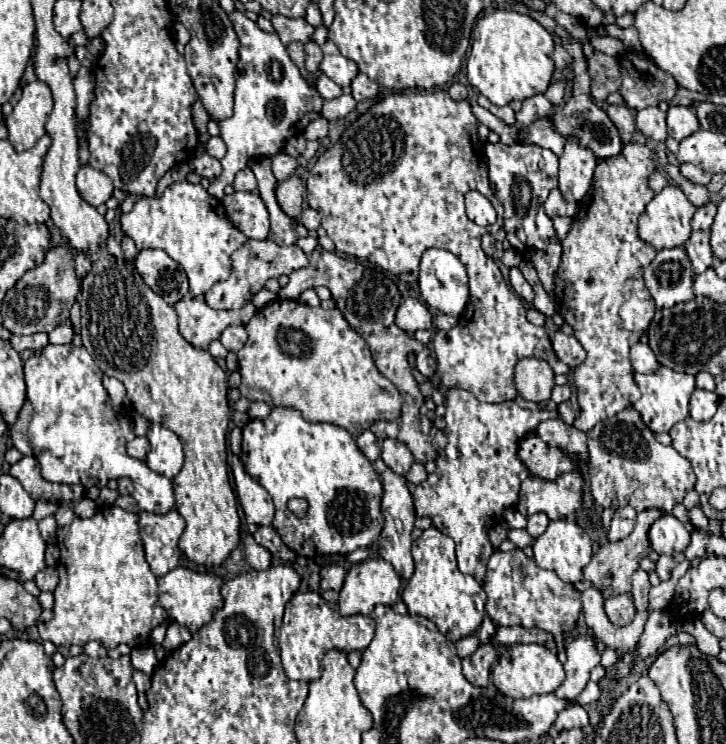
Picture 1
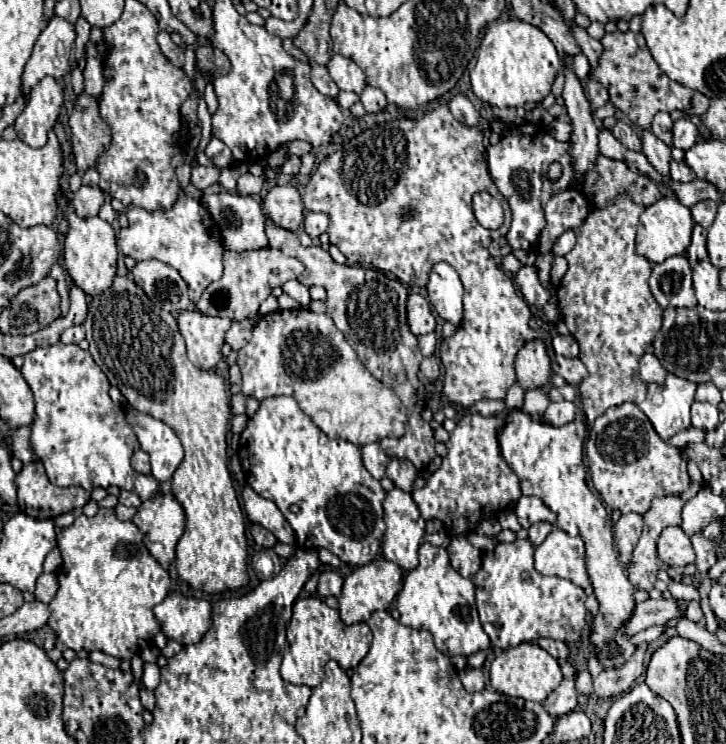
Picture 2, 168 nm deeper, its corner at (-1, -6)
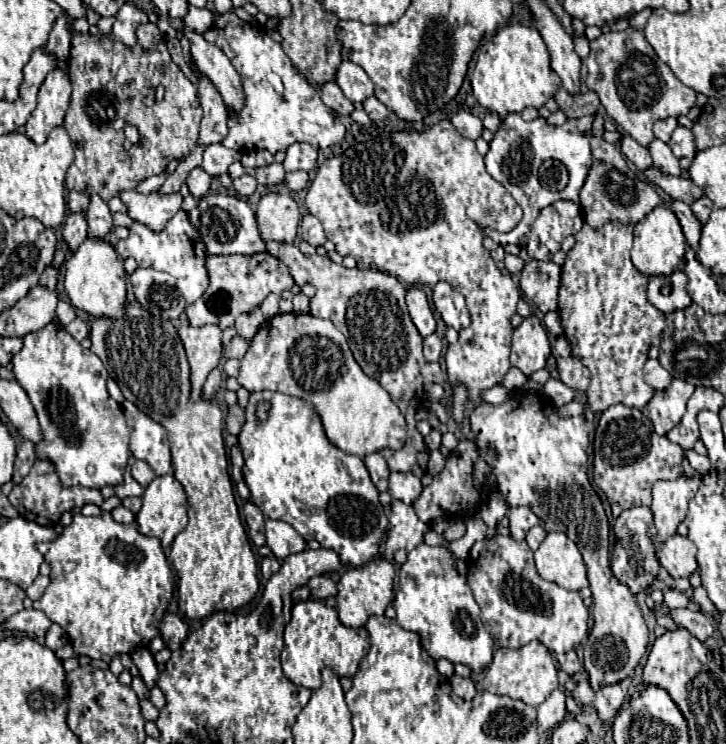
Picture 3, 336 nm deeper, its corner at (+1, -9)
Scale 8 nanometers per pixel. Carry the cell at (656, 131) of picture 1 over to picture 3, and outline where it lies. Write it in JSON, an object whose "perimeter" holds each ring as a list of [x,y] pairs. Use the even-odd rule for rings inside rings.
{"perimeter":[[[675,118],[659,120],[659,122],[655,122],[655,128],[653,128],[653,130],[655,130],[655,138],[659,138],[659,140],[663,140],[663,142],[669,142],[675,128],[677,128],[677,120],[675,120]]]}

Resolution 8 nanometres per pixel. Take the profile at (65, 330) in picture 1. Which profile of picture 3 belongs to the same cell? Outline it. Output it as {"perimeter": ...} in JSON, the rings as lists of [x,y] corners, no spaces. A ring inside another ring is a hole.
{"perimeter":[[[75,318],[71,324],[67,324],[67,332],[75,338],[75,340],[83,340],[83,338],[87,338],[87,334],[89,334],[89,324],[87,322],[83,322],[81,318]]]}

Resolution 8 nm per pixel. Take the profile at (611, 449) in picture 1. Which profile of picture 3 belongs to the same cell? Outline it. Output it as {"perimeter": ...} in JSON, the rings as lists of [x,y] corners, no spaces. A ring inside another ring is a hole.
{"perimeter":[[[623,404],[607,408],[597,424],[595,440],[593,440],[593,482],[605,492],[607,500],[613,504],[617,502],[623,510],[631,506],[649,506],[651,504],[651,488],[659,480],[677,480],[683,476],[683,450],[679,444],[669,442],[665,436],[657,436],[653,432],[653,424],[647,416],[641,414],[637,408],[629,408]]]}

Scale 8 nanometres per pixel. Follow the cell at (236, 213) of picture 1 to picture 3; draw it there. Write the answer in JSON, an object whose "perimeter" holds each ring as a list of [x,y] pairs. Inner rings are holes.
{"perimeter":[[[207,194],[199,200],[197,208],[189,212],[191,222],[199,234],[203,234],[203,242],[207,246],[207,254],[259,254],[265,252],[265,242],[259,236],[257,220],[253,208],[247,200],[237,196],[223,196],[223,194]]]}

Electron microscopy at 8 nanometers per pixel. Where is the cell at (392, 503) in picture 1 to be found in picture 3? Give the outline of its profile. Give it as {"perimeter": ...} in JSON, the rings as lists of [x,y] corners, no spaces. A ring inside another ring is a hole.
{"perimeter":[[[393,500],[389,514],[389,528],[385,538],[385,556],[395,564],[405,564],[407,554],[423,542],[423,534],[429,530],[413,510],[413,506]]]}

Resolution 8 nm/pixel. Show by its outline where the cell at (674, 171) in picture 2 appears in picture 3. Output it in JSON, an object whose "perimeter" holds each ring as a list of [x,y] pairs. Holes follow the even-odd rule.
{"perimeter":[[[661,140],[651,142],[649,152],[651,152],[653,164],[655,164],[659,170],[663,170],[665,174],[671,174],[671,176],[681,176],[679,160],[673,156],[671,148],[669,148],[665,142],[661,142]]]}

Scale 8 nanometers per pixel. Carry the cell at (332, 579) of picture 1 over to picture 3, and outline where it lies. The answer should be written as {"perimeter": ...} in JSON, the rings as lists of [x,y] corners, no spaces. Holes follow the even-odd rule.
{"perimeter":[[[315,576],[309,580],[309,590],[313,600],[325,600],[329,596],[337,596],[337,584],[329,576]]]}

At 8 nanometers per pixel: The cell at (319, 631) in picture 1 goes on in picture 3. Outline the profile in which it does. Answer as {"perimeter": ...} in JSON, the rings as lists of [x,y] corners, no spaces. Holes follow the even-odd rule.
{"perimeter":[[[308,599],[295,602],[291,622],[285,626],[284,649],[281,652],[281,664],[285,676],[309,690],[321,686],[321,670],[327,666],[337,676],[353,676],[359,668],[361,658],[369,650],[369,634],[364,627],[347,628],[339,622],[337,610],[325,606],[322,601]]]}

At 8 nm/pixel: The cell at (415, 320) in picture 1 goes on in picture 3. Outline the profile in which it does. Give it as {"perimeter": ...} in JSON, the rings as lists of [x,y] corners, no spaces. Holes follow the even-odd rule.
{"perimeter":[[[411,288],[405,296],[407,300],[407,310],[409,310],[409,316],[413,320],[413,324],[417,326],[419,334],[425,338],[429,334],[435,332],[435,318],[433,318],[433,312],[429,308],[429,302],[427,302],[427,296],[421,288]]]}

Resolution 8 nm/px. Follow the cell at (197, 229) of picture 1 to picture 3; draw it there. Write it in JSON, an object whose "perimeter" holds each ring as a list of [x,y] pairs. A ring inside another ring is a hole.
{"perimeter":[[[179,210],[161,232],[153,232],[151,228],[147,228],[141,222],[133,222],[133,226],[129,228],[129,236],[125,240],[119,240],[115,250],[121,258],[133,256],[139,266],[163,270],[163,272],[169,272],[171,276],[175,276],[179,282],[179,290],[189,304],[199,300],[209,286],[209,274],[207,274],[207,266],[205,266],[205,258],[207,258],[205,244],[199,236],[197,228],[191,224],[185,210]]]}

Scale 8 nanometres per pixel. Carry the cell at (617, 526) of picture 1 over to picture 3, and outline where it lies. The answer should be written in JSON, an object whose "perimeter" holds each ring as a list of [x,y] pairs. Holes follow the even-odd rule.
{"perimeter":[[[645,506],[623,510],[621,516],[613,524],[615,546],[611,552],[611,570],[613,574],[631,588],[633,594],[643,592],[651,586],[659,572],[659,562],[655,558],[655,546],[651,546],[651,538],[655,536],[655,526],[651,518],[651,510]]]}

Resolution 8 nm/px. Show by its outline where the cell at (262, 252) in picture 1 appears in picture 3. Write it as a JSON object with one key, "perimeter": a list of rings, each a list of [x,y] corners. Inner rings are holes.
{"perimeter":[[[267,252],[253,256],[207,256],[207,272],[211,280],[209,288],[197,302],[189,304],[185,310],[193,326],[217,324],[225,330],[233,326],[239,314],[259,308],[269,294],[281,294],[283,290],[291,290],[291,286],[295,284],[289,266]]]}

